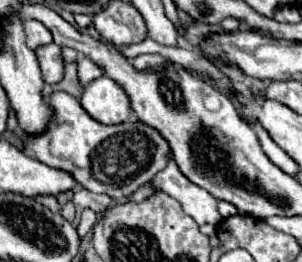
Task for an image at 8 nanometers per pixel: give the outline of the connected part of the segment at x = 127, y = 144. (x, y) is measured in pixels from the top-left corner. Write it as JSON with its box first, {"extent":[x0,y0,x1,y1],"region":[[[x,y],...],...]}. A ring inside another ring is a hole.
{"extent":[21,91,171,199],"region":[[[63,91],[49,95],[49,107],[53,115],[45,131],[39,135],[21,135],[25,151],[49,167],[69,171],[81,187],[93,193],[127,199],[143,183],[153,179],[153,175],[165,167],[167,157],[171,157],[167,141],[141,121],[125,121],[119,125],[97,123],[75,97]]]}

